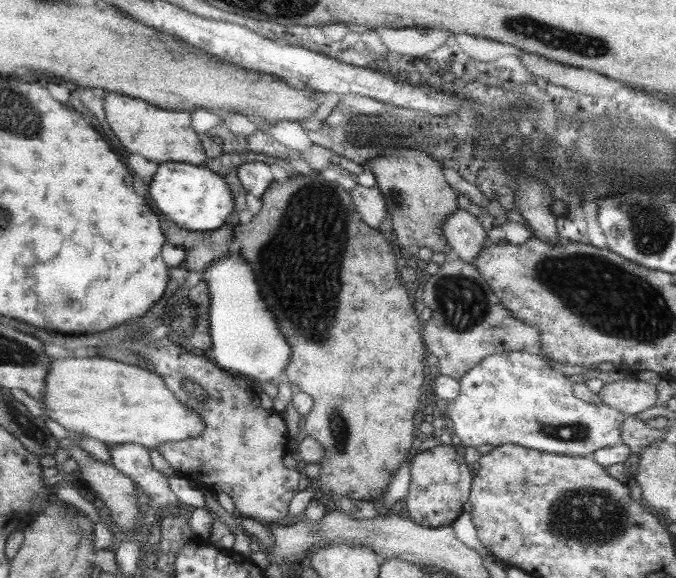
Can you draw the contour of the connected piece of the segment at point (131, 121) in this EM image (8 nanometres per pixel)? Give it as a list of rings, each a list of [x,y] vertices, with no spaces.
[[[106,92],[106,120],[114,134],[120,138],[120,144],[130,152],[130,154],[140,154],[148,162],[182,162],[193,163],[198,166],[204,164],[204,148],[200,146],[200,140],[196,132],[190,126],[190,114],[188,112],[172,112],[168,110],[150,106],[142,100],[134,100],[130,96],[122,96],[116,92]]]

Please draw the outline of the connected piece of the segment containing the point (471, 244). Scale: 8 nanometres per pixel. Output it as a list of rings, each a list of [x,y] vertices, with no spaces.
[[[460,207],[446,218],[441,229],[449,247],[454,248],[463,262],[474,265],[481,251],[486,248],[486,230],[476,216]]]

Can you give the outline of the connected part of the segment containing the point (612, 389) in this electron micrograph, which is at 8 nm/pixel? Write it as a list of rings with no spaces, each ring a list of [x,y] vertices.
[[[622,380],[606,384],[599,392],[602,403],[627,415],[637,415],[659,404],[657,386],[639,381]]]

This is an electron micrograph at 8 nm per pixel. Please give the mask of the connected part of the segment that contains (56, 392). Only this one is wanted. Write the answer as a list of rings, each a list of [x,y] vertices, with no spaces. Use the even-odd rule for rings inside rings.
[[[99,356],[52,359],[47,390],[40,403],[45,416],[72,434],[92,437],[104,444],[140,444],[148,450],[156,450],[166,442],[196,438],[205,429],[201,415],[180,403],[161,375],[138,365]]]

